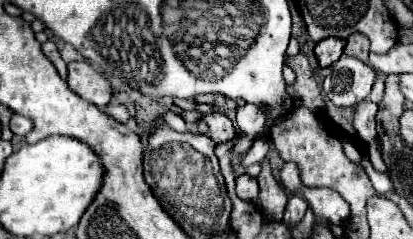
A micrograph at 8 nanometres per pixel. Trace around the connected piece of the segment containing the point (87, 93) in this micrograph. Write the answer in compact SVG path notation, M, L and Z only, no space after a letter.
M70 62L68 64L68 86L82 96L84 100L104 108L112 98L110 82L102 72L92 68L88 62Z

